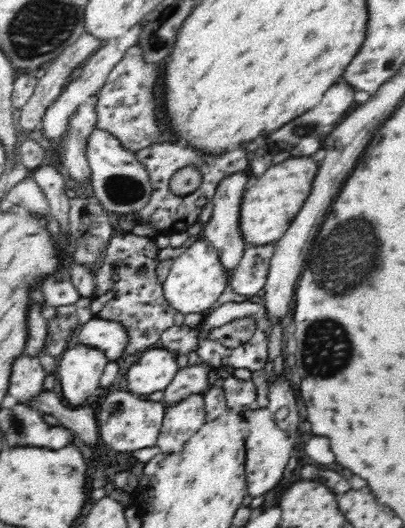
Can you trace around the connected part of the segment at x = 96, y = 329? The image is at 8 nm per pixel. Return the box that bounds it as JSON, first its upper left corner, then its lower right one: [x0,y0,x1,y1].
[77,317,127,361]

